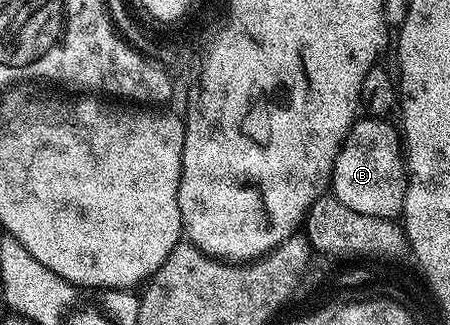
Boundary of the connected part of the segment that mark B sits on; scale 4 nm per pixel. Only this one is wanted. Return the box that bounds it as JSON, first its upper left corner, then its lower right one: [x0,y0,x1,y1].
[331,116,407,219]

